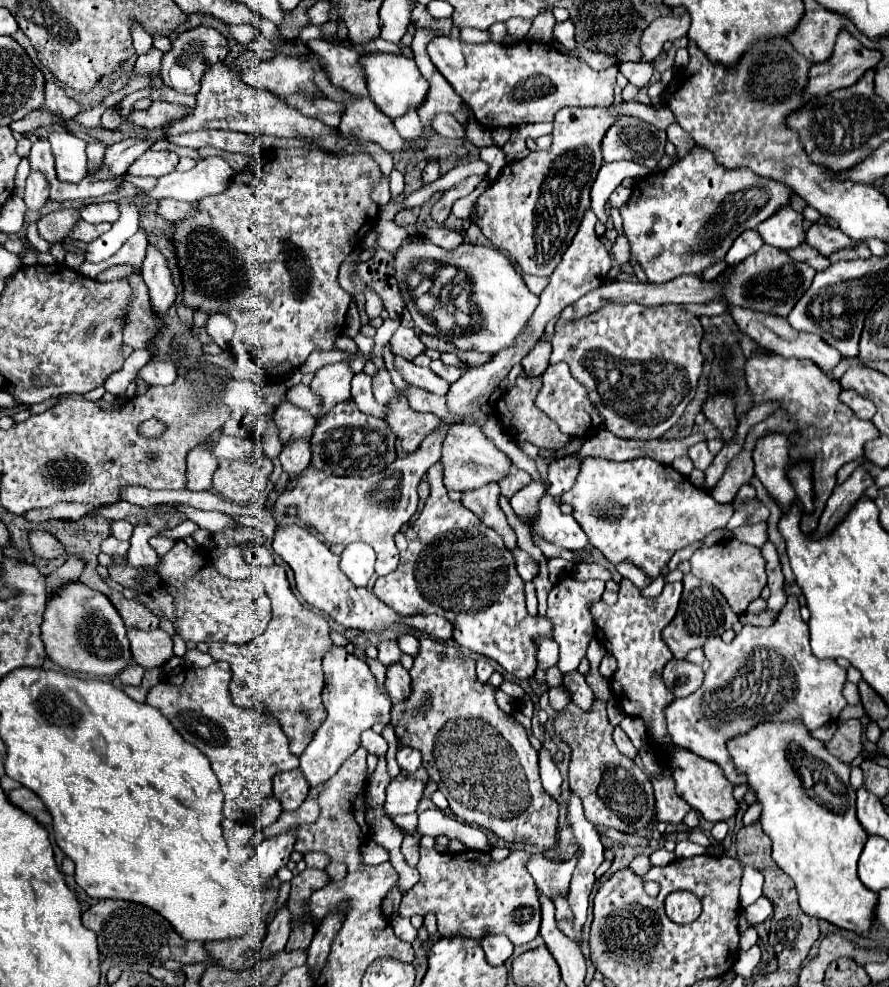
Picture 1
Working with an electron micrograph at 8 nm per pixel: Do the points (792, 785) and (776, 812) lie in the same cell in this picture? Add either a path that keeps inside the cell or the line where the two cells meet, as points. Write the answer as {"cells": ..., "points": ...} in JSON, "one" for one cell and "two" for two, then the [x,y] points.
{"cells":"one","points":[[783,801]]}

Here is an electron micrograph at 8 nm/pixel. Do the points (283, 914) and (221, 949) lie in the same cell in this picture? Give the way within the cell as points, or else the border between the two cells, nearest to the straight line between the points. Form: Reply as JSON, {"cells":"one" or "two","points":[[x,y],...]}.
{"cells":"two","points":[[264,959],[264,957],[262,957],[259,954],[259,950],[261,949],[263,940],[265,939],[267,926]]}

